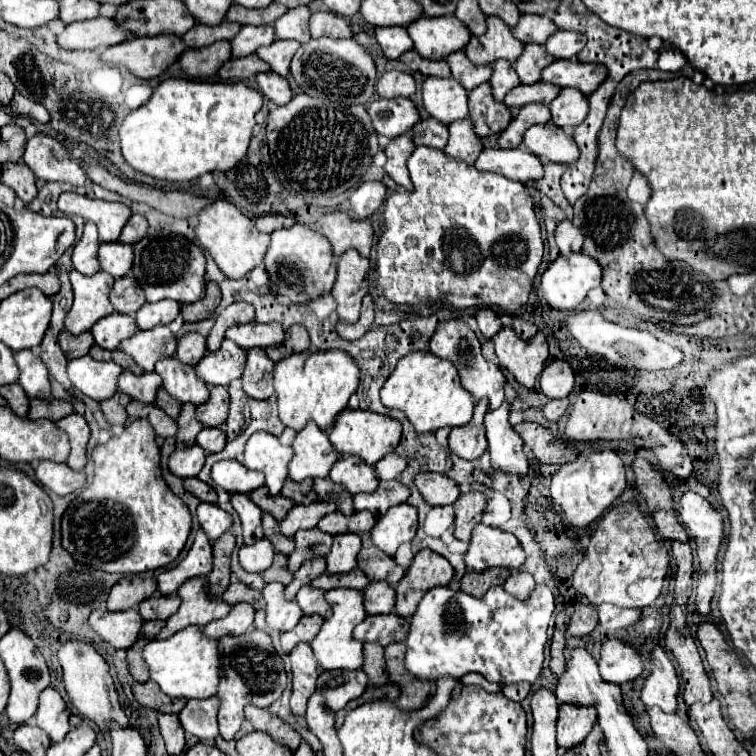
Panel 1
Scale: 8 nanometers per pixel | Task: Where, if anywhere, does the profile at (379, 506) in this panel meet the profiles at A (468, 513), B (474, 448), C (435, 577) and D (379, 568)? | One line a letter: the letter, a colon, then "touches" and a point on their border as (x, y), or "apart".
A: apart
B: apart
C: apart
D: apart

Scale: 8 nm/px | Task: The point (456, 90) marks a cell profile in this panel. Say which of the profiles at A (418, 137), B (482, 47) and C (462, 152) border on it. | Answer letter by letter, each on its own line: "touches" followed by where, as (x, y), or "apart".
A: touches (439, 121)
B: apart
C: touches (457, 120)

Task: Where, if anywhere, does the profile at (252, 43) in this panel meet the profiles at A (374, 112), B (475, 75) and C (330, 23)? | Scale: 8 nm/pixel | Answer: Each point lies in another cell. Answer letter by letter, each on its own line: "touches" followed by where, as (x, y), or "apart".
A: apart
B: apart
C: apart

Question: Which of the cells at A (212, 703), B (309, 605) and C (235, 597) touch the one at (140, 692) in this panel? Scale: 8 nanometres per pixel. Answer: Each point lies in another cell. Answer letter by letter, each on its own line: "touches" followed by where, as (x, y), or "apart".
A: touches (182, 707)
B: apart
C: apart

